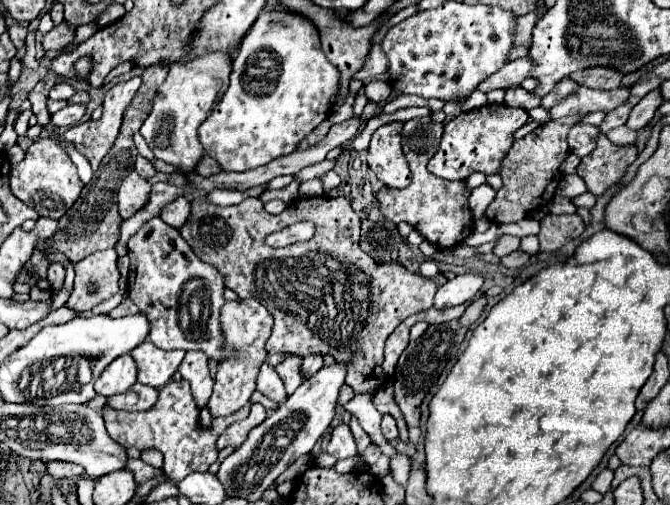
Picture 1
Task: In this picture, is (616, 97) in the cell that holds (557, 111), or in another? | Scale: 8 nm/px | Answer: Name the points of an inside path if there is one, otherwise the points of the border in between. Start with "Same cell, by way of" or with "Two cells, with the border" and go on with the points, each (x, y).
Same cell, by way of (588, 105)

